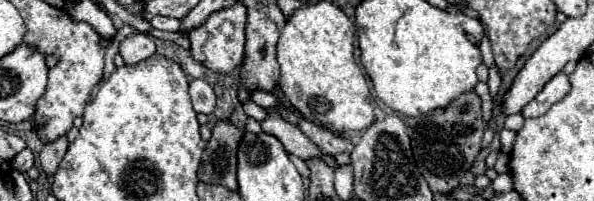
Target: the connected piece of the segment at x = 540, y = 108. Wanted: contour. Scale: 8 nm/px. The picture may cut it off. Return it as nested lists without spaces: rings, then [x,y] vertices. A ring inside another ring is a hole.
[[[564,72],[556,74],[550,82],[546,82],[546,86],[538,92],[538,96],[528,102],[524,108],[522,108],[522,116],[524,118],[538,118],[542,114],[548,112],[548,108],[552,104],[556,104],[558,100],[562,100],[566,94],[570,92],[570,84],[568,84],[568,76]]]

